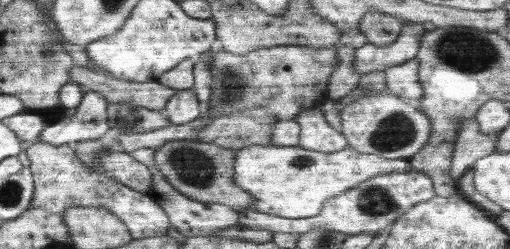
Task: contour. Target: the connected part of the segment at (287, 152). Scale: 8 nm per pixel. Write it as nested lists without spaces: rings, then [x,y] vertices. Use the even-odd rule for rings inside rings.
[[[248,146],[236,151],[234,181],[256,199],[245,209],[283,218],[309,218],[320,214],[324,202],[337,194],[390,172],[411,171],[408,160],[387,159],[376,153],[360,153],[353,147],[333,152],[299,146]]]

